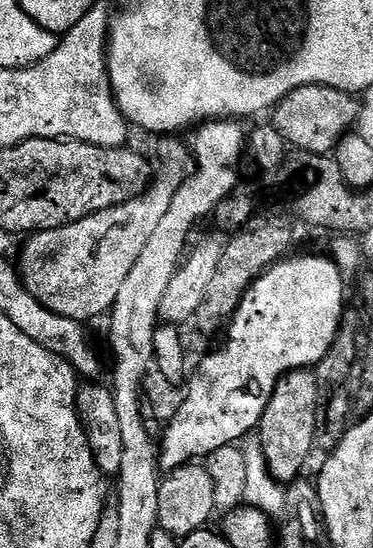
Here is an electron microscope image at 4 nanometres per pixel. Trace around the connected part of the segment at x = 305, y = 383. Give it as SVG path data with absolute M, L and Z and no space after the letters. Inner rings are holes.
M313 369L288 371L277 382L275 393L267 405L261 418L259 438L263 457L271 477L282 485L288 485L302 478L305 462L309 454L315 451L317 438L315 437L315 413L317 412L317 398L319 385L317 372Z

